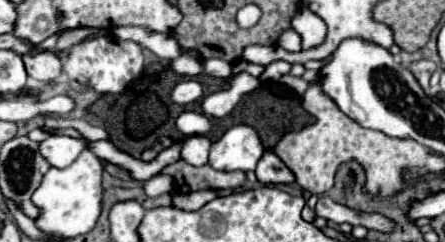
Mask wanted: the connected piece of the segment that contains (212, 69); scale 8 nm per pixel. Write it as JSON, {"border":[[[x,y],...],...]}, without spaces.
{"border":[[[220,58],[204,60],[202,66],[210,76],[216,76],[216,78],[228,78],[232,74],[232,64],[226,60],[220,60]]]}

